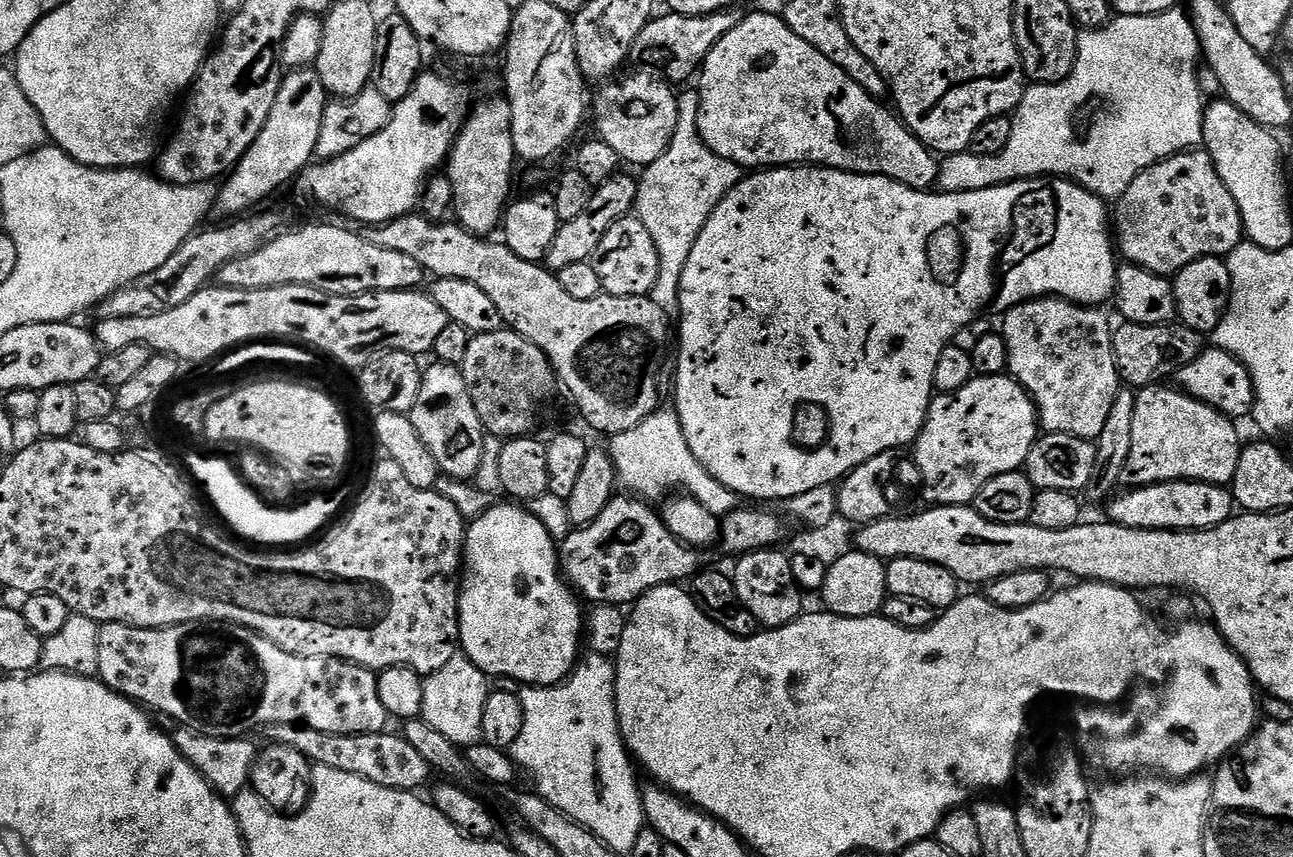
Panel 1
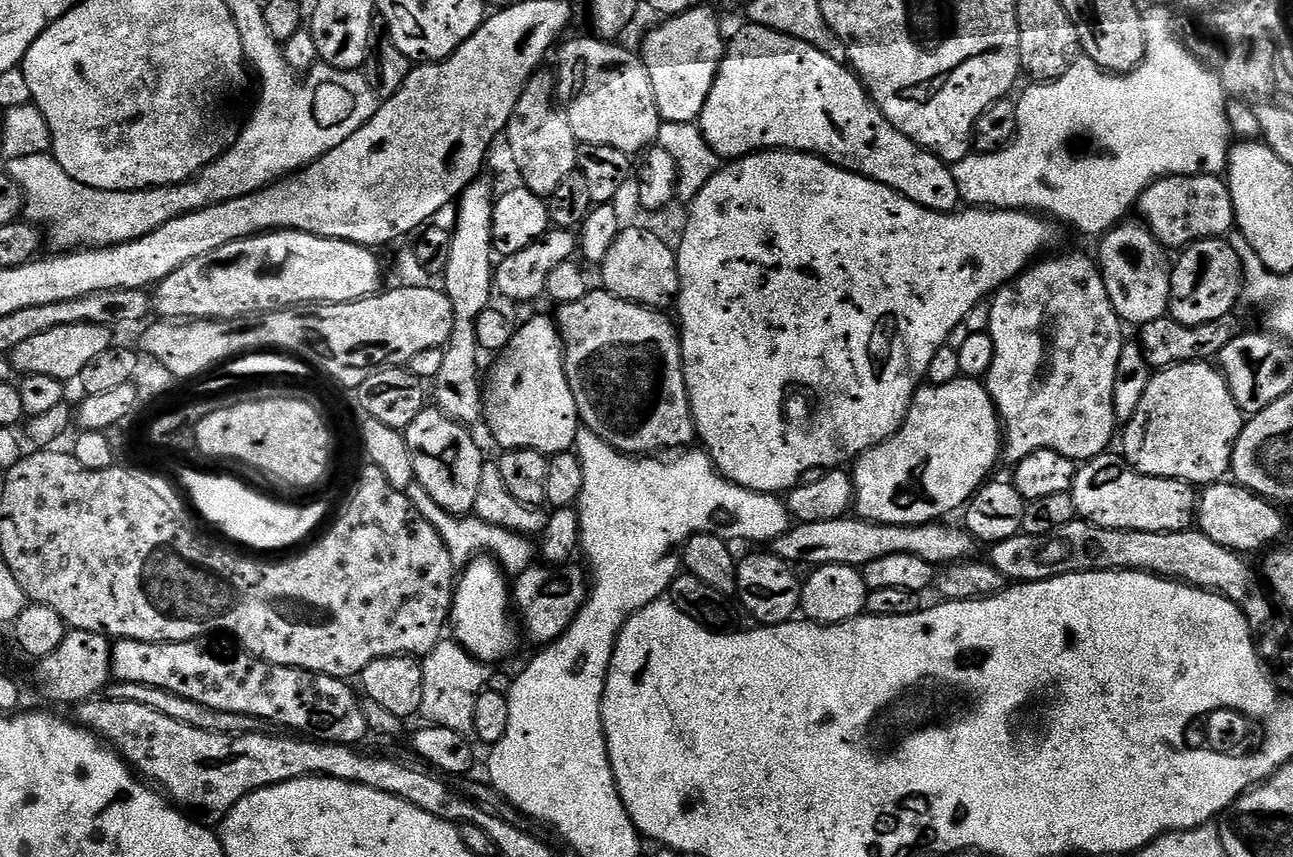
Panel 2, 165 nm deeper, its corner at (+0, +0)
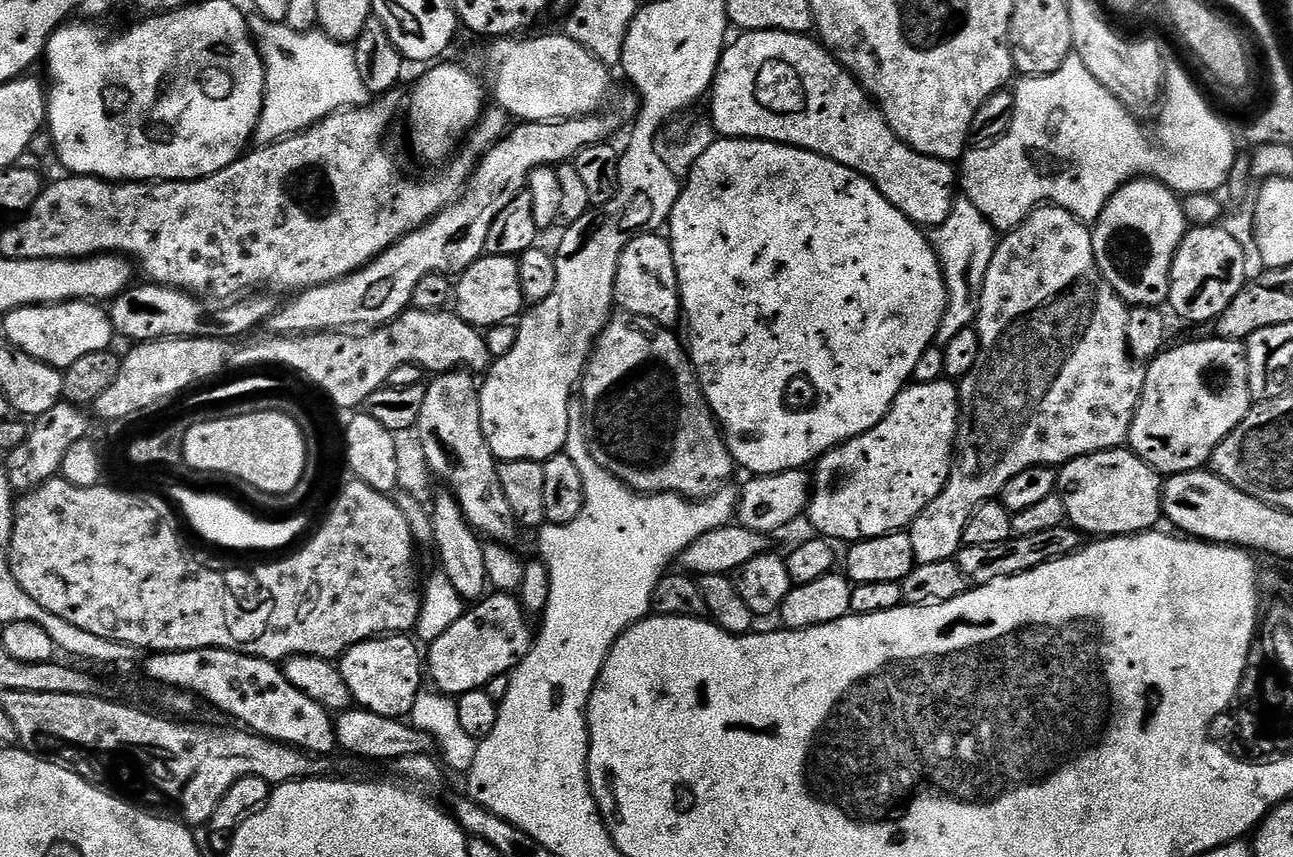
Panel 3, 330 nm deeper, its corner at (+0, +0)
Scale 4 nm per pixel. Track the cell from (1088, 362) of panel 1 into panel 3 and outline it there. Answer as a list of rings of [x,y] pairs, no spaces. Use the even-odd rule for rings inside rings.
[[[1055,206],[1035,208],[1017,228],[1003,233],[1002,239],[994,250],[994,258],[990,258],[990,270],[986,270],[986,282],[982,286],[980,299],[980,313],[976,315],[974,325],[976,333],[980,335],[978,362],[974,362],[974,370],[970,370],[970,374],[966,374],[958,384],[960,429],[956,431],[958,447],[954,452],[955,459],[952,461],[950,478],[942,494],[938,494],[938,498],[934,498],[934,502],[930,502],[930,506],[926,506],[926,510],[922,510],[922,514],[918,514],[918,518],[914,518],[914,522],[907,529],[910,542],[914,545],[914,558],[917,564],[953,559],[964,544],[966,522],[970,522],[974,510],[978,510],[978,506],[982,506],[988,500],[997,499],[1006,482],[1010,482],[1010,478],[1014,478],[1017,474],[1022,474],[1022,470],[1063,466],[1069,464],[1071,460],[1077,460],[1095,452],[1108,452],[1112,448],[1119,448],[1127,441],[1136,408],[1140,405],[1142,398],[1146,371],[1145,365],[1133,360],[1131,352],[1128,351],[1126,342],[1128,310],[1129,305],[1125,304],[1123,298],[1116,293],[1114,286],[1106,282],[1094,258],[1092,228],[1074,214],[1067,212],[1065,208]]]

